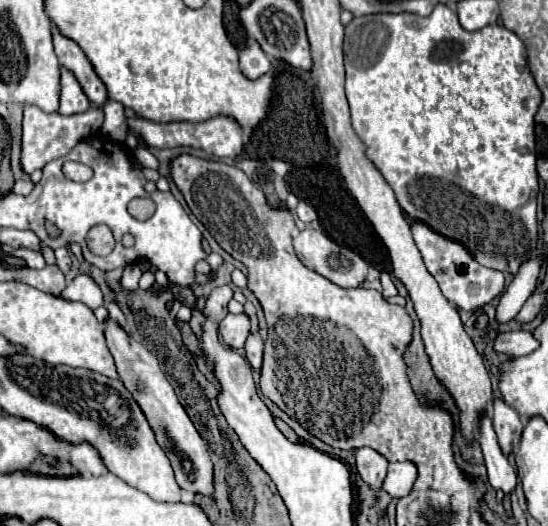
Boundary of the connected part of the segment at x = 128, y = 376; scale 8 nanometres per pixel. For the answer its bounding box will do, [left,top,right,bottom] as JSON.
[105,321,215,495]

